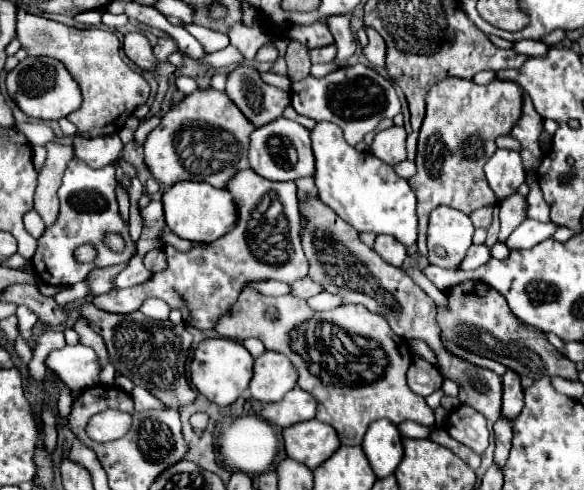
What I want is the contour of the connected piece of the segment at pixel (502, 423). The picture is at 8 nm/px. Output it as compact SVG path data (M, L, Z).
M501 417L495 427L495 463L503 465L507 461L507 455L511 451L511 439L513 439L513 421L507 417Z

